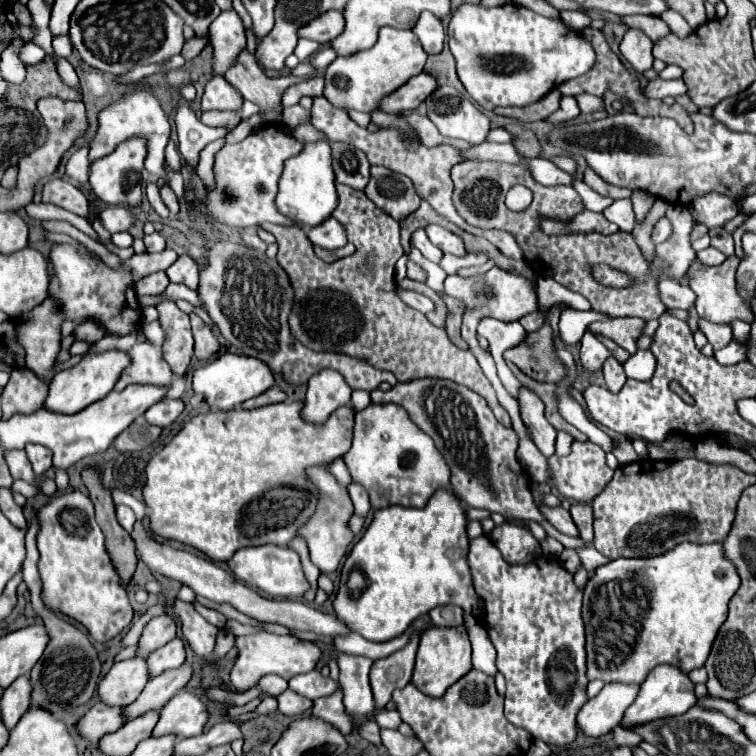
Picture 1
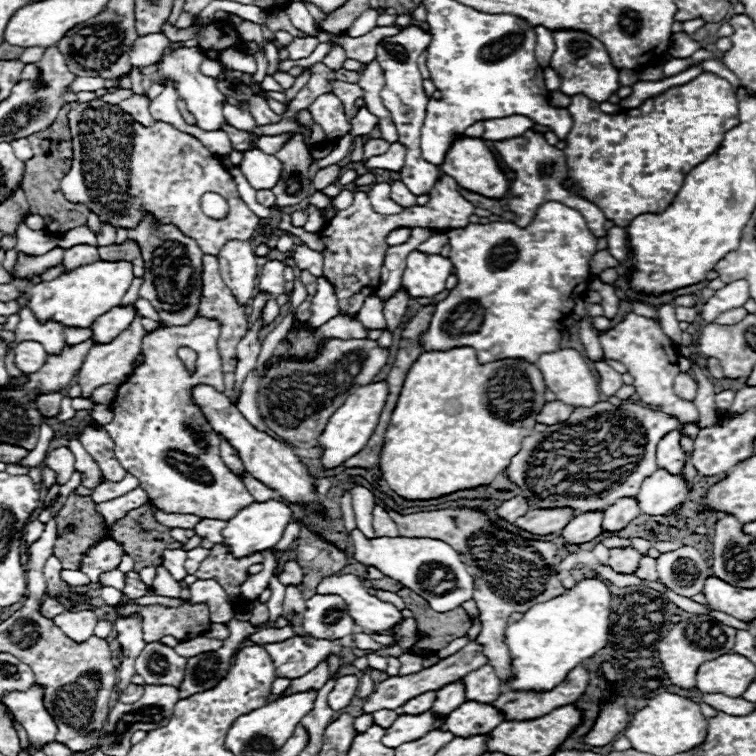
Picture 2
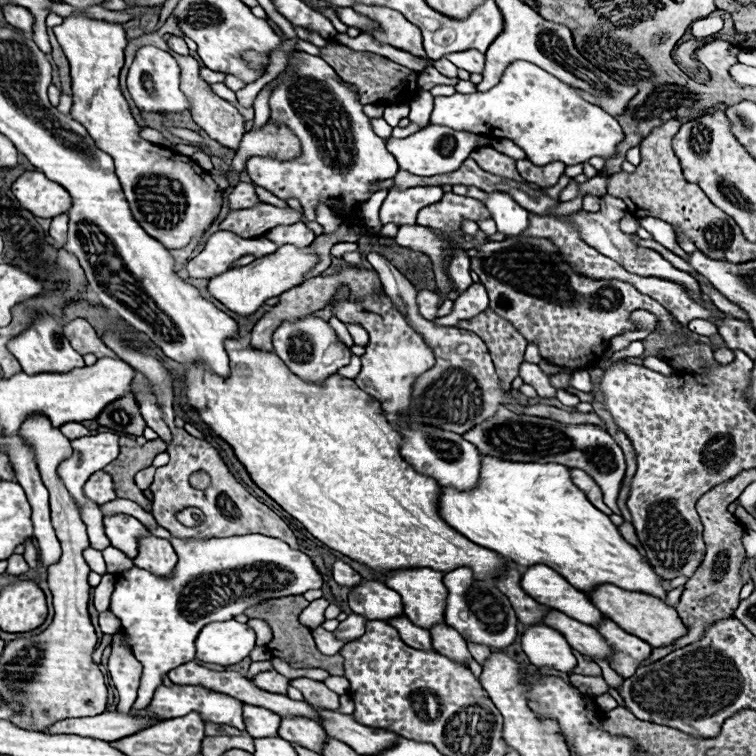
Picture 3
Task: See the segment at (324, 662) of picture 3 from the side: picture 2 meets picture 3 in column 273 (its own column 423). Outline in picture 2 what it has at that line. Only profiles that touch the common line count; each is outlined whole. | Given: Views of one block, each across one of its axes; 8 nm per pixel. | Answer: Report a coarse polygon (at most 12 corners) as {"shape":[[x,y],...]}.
{"shape":[[388,576],[380,588],[398,592],[428,638],[418,656],[436,652],[466,636],[472,618],[462,608],[444,612]]}

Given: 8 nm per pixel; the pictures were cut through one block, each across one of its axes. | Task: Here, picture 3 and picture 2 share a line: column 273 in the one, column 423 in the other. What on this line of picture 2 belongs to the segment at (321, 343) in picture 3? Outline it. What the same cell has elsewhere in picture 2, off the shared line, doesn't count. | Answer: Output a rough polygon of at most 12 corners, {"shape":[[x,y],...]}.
{"shape":[[538,206],[526,228],[446,232],[458,276],[426,350],[480,364],[560,348],[598,238]]}

